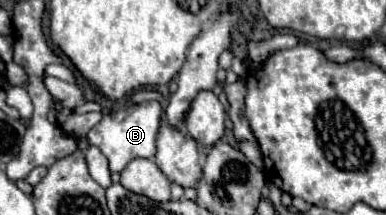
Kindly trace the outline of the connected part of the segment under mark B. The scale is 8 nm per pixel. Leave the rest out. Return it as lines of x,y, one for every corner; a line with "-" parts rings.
158,100
132,104
124,110
104,114
100,124
88,132
88,140
92,146
98,146
102,150
102,154
108,158
110,170
120,172
134,158
154,158
160,120
162,120
162,106

